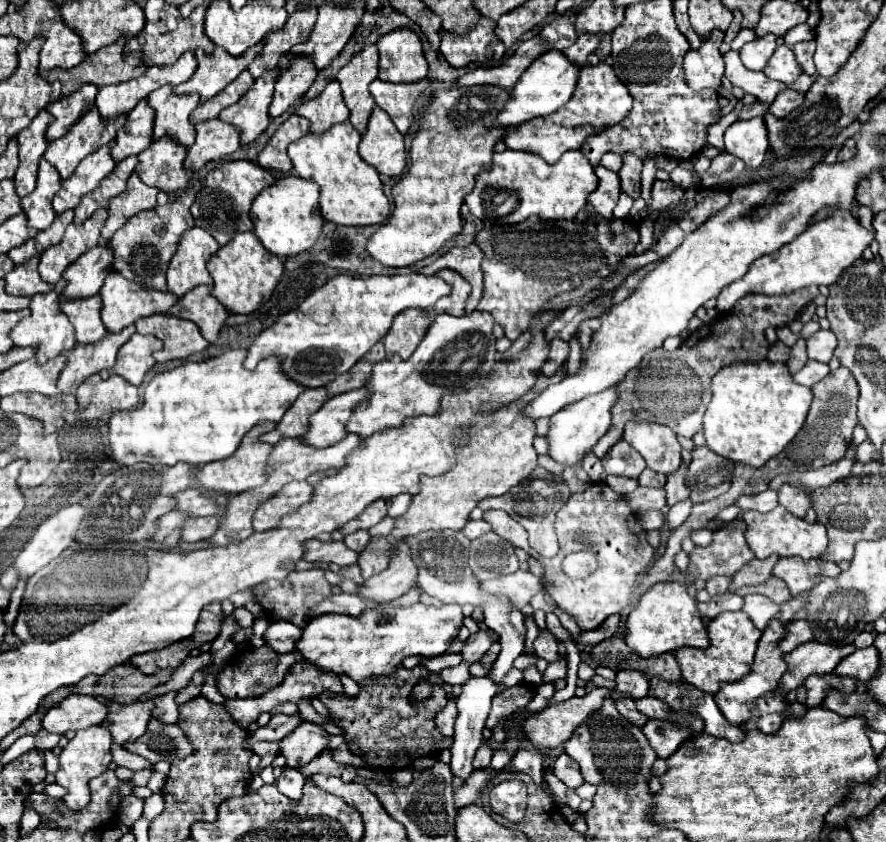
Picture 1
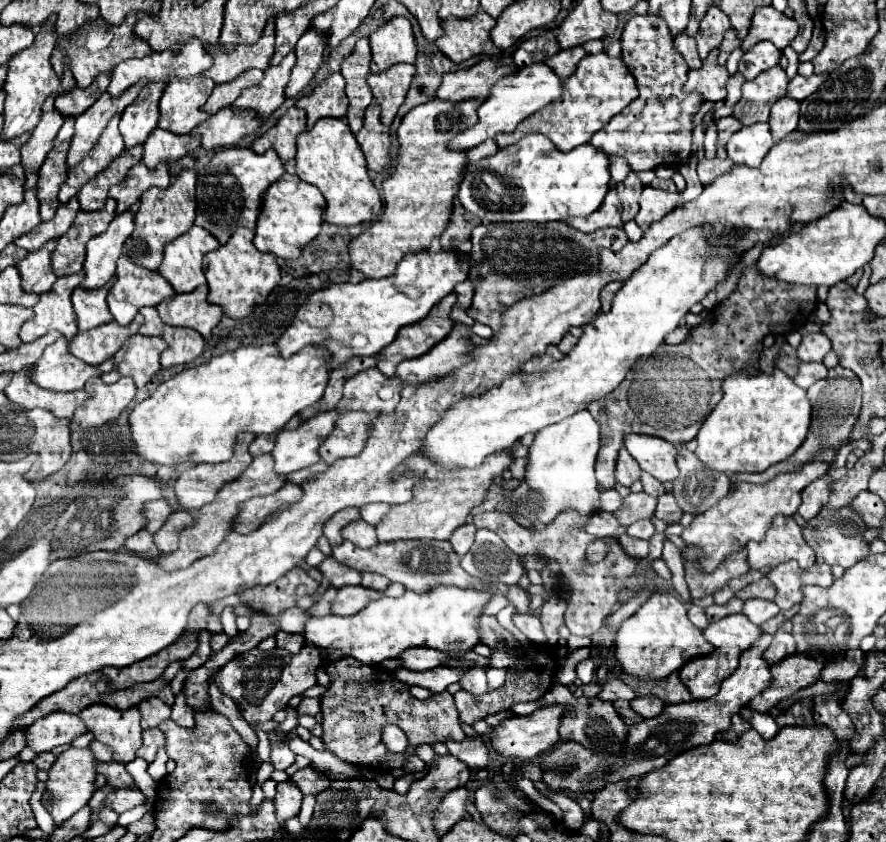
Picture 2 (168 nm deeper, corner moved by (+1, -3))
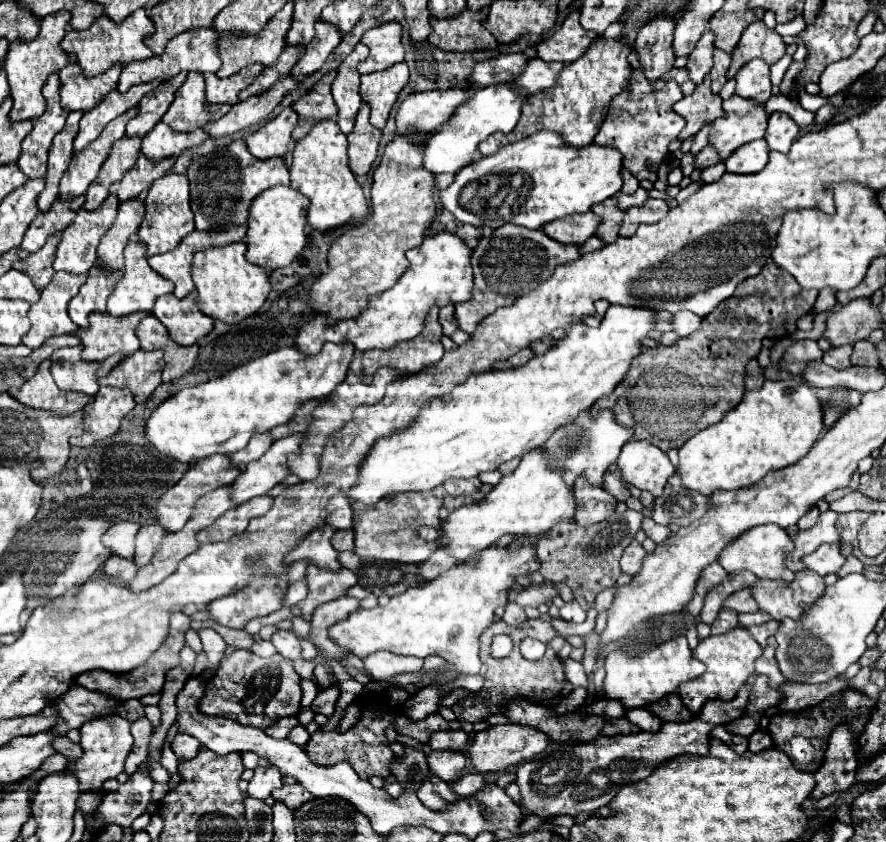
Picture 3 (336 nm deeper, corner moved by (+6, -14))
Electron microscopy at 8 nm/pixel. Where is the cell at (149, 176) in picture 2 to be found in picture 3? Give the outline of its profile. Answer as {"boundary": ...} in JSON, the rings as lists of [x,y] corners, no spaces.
{"boundary":[[[140,154],[136,166],[130,172],[126,172],[126,176],[120,182],[112,184],[110,192],[116,194],[120,202],[128,202],[128,200],[136,198],[138,194],[146,192],[154,180],[166,176],[174,162],[176,162],[176,158],[150,162],[144,154]]]}

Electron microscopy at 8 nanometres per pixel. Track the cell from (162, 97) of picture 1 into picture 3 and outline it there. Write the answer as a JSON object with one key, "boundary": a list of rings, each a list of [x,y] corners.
{"boundary":[[[192,72],[178,88],[174,102],[162,116],[162,122],[168,124],[174,132],[192,132],[196,128],[204,128],[210,118],[212,112],[204,100],[204,78]]]}

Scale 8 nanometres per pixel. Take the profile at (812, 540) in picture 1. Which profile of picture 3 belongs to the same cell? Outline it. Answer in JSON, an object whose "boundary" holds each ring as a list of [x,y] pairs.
{"boundary":[[[764,524],[760,528],[748,530],[742,540],[736,540],[736,544],[730,544],[724,554],[720,554],[720,564],[726,568],[728,574],[750,570],[758,578],[770,578],[770,580],[794,580],[794,572],[786,566],[786,556],[794,550],[794,544],[786,531],[776,524]]]}

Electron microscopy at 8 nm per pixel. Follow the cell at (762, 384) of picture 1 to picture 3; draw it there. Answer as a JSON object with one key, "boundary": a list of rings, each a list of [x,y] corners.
{"boundary":[[[796,376],[782,382],[766,380],[760,390],[746,392],[742,402],[732,410],[728,410],[718,424],[704,428],[680,448],[678,472],[686,488],[692,488],[706,496],[716,490],[744,488],[744,486],[756,484],[768,472],[786,468],[788,464],[794,464],[796,460],[800,460],[800,456],[804,456],[804,452],[808,452],[808,448],[812,448],[812,444],[820,436],[822,436],[822,408],[810,384],[804,384]]]}

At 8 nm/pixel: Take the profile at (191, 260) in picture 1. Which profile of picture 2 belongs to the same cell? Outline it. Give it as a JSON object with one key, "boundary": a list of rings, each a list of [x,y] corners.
{"boundary":[[[193,225],[187,233],[165,245],[159,273],[177,293],[191,293],[207,283],[203,275],[203,257],[217,247],[219,241],[207,229]]]}

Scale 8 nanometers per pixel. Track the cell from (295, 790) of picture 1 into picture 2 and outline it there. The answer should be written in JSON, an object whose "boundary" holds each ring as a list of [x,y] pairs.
{"boundary":[[[291,781],[277,785],[277,795],[273,799],[273,805],[275,805],[277,821],[281,825],[285,825],[287,819],[299,815],[299,811],[301,811],[301,799],[303,799],[303,793]]]}

